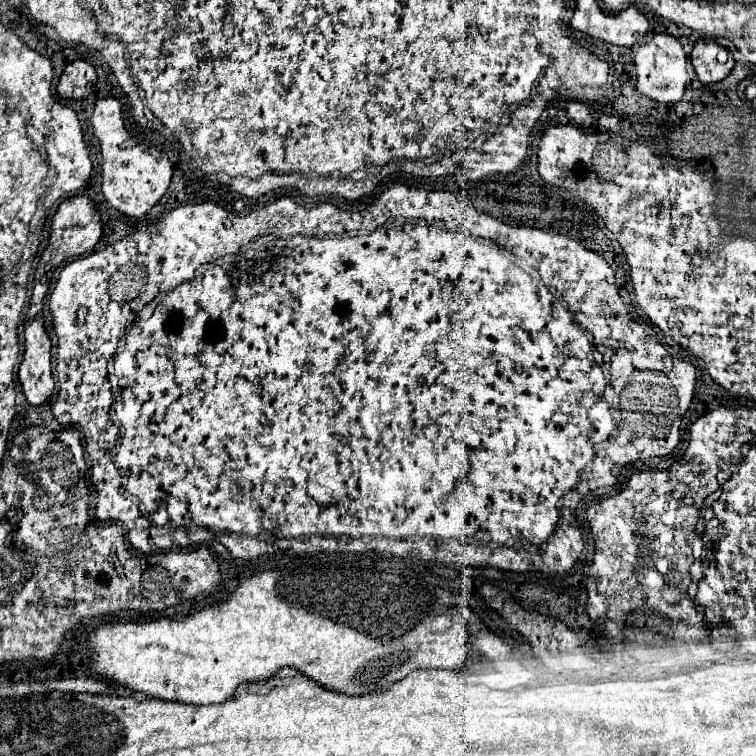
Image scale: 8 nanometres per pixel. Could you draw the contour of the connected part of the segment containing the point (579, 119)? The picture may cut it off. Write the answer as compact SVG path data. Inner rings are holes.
M571 100L566 105L567 116L578 125L589 126L592 122L591 113L579 100Z

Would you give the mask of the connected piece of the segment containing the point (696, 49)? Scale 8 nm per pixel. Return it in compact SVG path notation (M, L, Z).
M699 39L693 45L691 63L695 67L695 73L697 73L699 81L705 83L705 85L725 79L733 69L733 57L729 57L727 63L717 61L719 49L721 49L721 45L715 43L715 41L709 41L709 39Z

